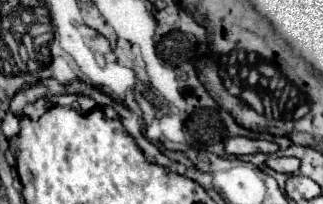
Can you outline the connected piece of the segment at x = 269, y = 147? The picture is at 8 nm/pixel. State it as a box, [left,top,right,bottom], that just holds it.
[226,137,278,155]

